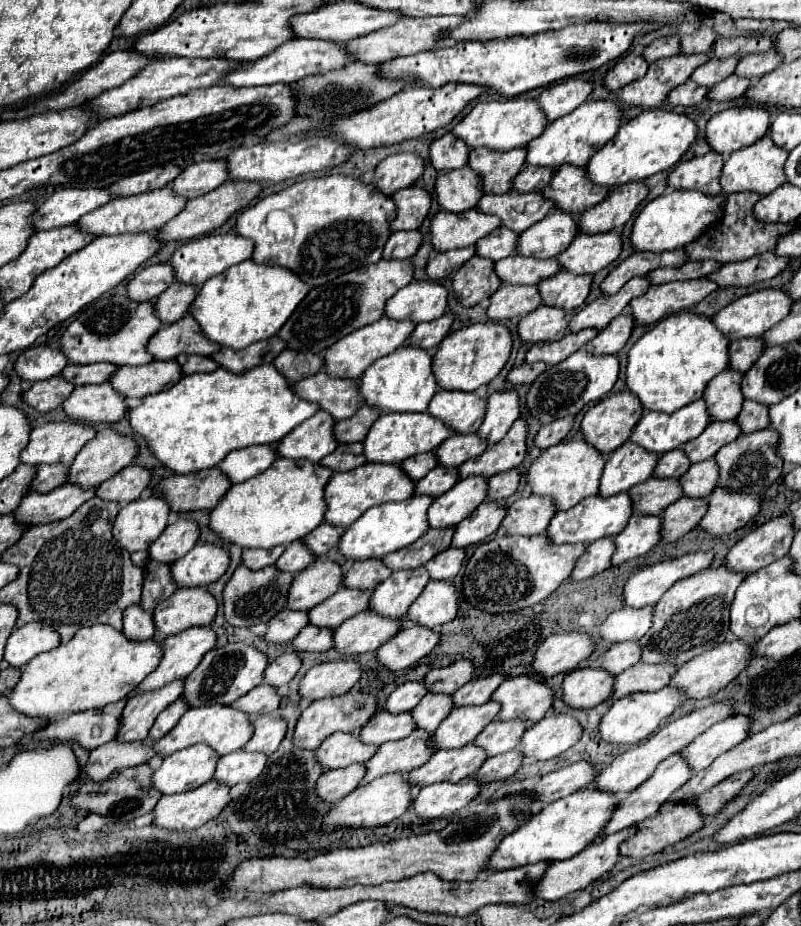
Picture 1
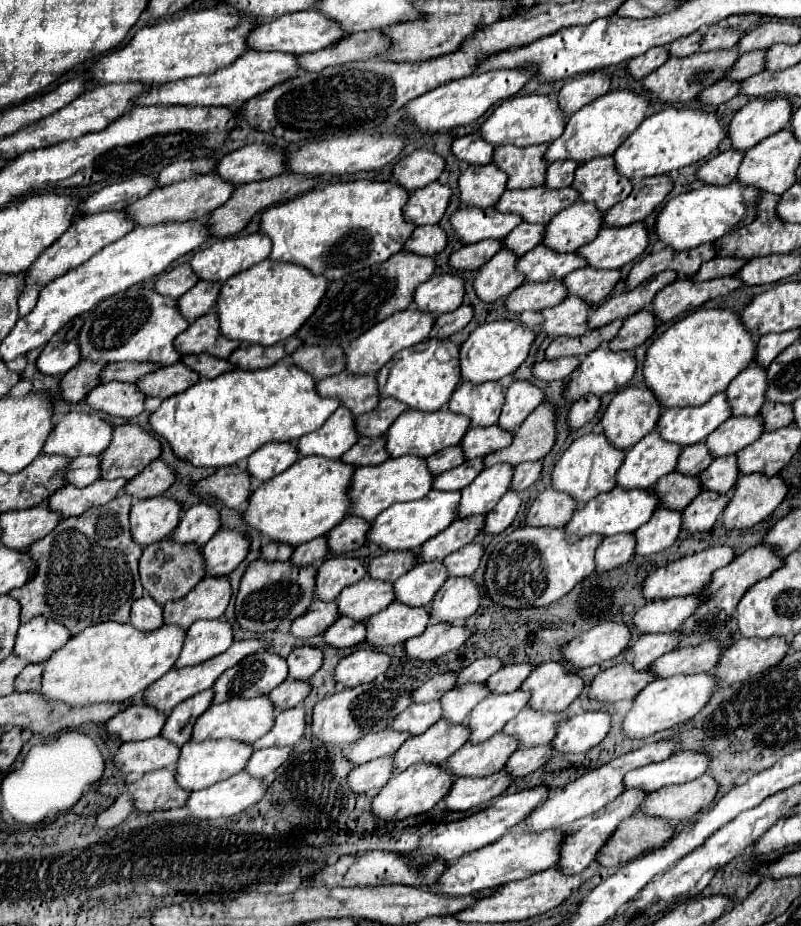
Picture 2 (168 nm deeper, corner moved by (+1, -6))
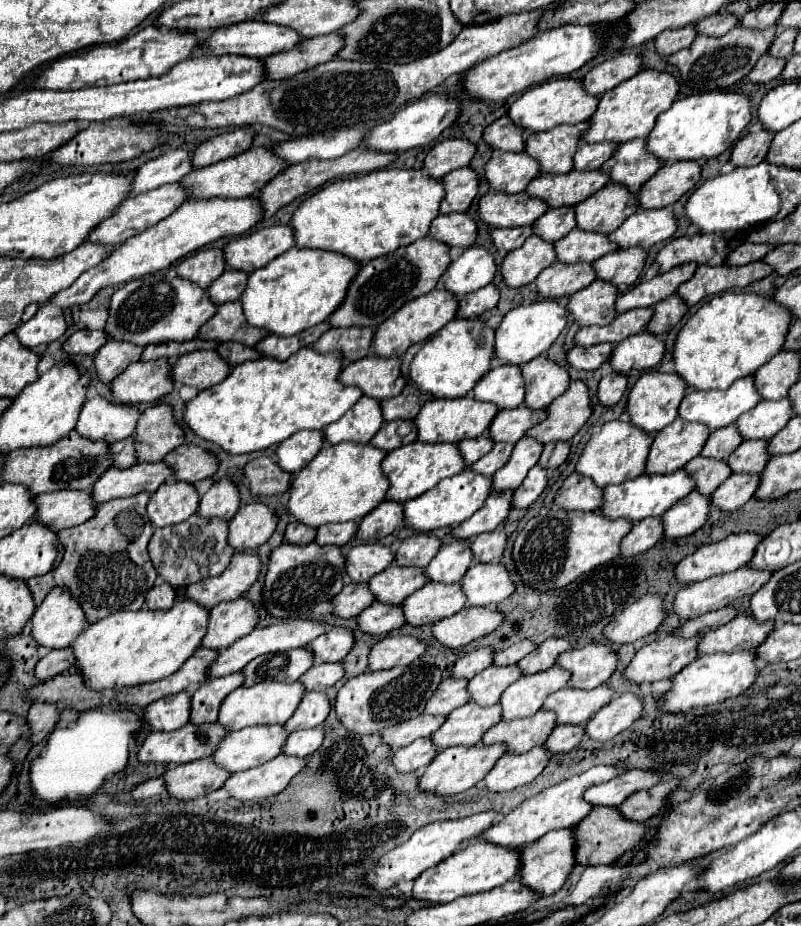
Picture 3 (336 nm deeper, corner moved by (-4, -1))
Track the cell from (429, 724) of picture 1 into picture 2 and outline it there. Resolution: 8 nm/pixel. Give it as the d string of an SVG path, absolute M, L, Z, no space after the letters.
M471 683L471 685L461 685L451 691L447 691L439 701L443 707L443 717L453 723L463 723L467 719L467 713L483 701L491 691L487 689L487 683Z

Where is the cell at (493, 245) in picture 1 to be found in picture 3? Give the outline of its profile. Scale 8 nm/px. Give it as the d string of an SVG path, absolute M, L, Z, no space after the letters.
M552 208L532 224L532 232L550 244L566 236L572 228L576 228L574 208Z

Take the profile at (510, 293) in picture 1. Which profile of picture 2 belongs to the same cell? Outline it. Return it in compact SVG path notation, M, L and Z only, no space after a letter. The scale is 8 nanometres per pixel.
M527 281L507 297L507 309L511 313L541 311L545 307L559 305L567 295L569 293L563 281L547 281L547 283Z

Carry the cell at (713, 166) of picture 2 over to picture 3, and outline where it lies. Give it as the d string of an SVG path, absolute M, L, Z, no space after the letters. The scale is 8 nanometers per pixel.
M754 132L754 134L746 134L744 138L740 138L730 154L730 164L734 164L736 168L742 166L756 166L764 160L766 152L768 152L768 144L772 140L770 132Z

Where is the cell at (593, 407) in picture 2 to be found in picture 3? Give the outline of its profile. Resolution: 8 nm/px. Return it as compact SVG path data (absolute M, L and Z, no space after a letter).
M604 376L598 384L596 398L602 406L614 406L626 390L626 376Z

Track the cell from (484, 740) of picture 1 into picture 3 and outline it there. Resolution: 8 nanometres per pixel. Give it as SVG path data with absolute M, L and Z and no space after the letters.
M598 686L594 690L574 690L574 688L562 688L554 694L550 694L542 706L542 710L556 714L556 726L564 724L584 724L588 722L608 700L614 696L614 692L606 686Z

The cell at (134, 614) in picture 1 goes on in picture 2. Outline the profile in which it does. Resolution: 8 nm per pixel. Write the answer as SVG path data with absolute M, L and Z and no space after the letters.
M143 595L133 603L129 623L141 631L153 631L163 625L163 607L153 597Z

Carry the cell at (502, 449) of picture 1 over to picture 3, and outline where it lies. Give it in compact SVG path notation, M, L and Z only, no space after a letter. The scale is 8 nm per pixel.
M570 382L568 390L562 396L558 396L546 412L546 420L528 430L526 436L538 440L540 444L570 440L592 412L586 384Z

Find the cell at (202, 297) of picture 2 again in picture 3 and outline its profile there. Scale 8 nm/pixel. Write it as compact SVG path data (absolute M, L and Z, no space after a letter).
M228 268L220 278L216 278L208 288L208 298L212 304L220 306L224 302L230 302L230 300L238 300L240 298L240 292L244 290L244 282L246 282L248 274L246 272L236 272L232 268Z

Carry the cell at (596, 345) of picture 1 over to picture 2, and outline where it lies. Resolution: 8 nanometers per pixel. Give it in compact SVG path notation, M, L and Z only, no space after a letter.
M643 309L625 319L619 335L609 343L609 349L627 349L633 351L635 347L643 345L657 329L657 317L651 309Z

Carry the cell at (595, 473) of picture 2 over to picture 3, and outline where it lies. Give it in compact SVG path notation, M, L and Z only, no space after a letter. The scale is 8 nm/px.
M620 420L606 422L602 430L592 434L592 438L586 442L576 464L576 472L590 478L598 488L608 484L622 484L644 472L644 456L648 454L648 444L652 444L652 436L640 432L632 424Z

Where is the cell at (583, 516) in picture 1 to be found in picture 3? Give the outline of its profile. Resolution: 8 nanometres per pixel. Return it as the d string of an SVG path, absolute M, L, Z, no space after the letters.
M676 470L668 476L648 476L648 474L642 474L634 480L628 480L624 484L618 484L618 486L608 486L604 488L604 500L602 500L602 506L596 510L600 516L608 518L608 520L618 520L618 518L624 518L628 522L640 522L648 516L660 516L664 510L668 510L672 504L676 504L680 498L684 498L688 492L694 490L694 480L682 472L682 470Z

